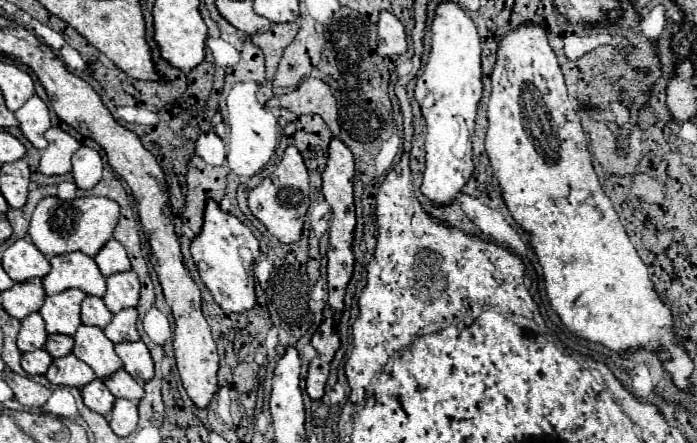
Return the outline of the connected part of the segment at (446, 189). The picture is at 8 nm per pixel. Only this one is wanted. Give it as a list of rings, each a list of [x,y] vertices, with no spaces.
[[[442,1],[436,7],[436,15],[432,21],[432,47],[428,55],[428,63],[422,75],[416,81],[414,97],[422,109],[426,121],[426,169],[424,169],[424,183],[422,193],[434,201],[436,205],[446,205],[454,201],[456,193],[464,187],[470,179],[474,165],[472,165],[472,133],[474,133],[474,119],[478,101],[482,97],[482,71],[480,71],[480,35],[476,31],[474,21],[468,13],[454,1]]]

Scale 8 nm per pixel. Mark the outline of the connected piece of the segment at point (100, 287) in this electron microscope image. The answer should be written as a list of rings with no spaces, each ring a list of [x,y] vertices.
[[[74,251],[66,255],[54,255],[50,259],[50,273],[42,279],[44,291],[48,295],[60,293],[64,289],[76,287],[86,295],[102,297],[106,293],[106,279],[102,277],[98,265],[92,257]]]

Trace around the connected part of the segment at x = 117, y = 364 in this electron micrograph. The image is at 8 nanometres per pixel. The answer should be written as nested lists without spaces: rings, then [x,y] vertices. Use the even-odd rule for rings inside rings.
[[[80,325],[74,333],[72,353],[90,365],[98,379],[104,379],[122,367],[122,361],[114,351],[114,343],[104,335],[100,327]]]

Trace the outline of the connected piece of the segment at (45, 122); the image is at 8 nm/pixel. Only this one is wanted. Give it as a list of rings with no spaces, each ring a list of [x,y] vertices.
[[[32,95],[32,97],[16,111],[16,119],[18,119],[18,123],[20,123],[22,135],[24,135],[36,149],[44,149],[44,147],[46,147],[44,131],[52,125],[52,123],[50,123],[50,117],[48,117],[48,107],[46,107],[46,103],[44,103],[38,95]]]

